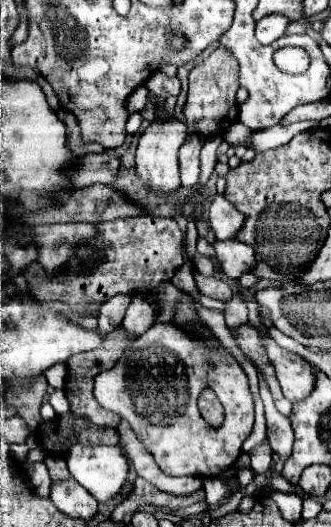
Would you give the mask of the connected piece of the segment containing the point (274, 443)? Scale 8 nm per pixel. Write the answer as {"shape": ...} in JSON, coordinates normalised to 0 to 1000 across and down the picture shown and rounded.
{"shape":[[[782,715],[782,750],[789,750],[789,761],[801,769],[813,841],[825,848],[825,856],[849,863],[849,871],[837,875],[837,882],[855,882],[855,875],[873,867],[873,856],[879,856],[879,844],[885,844],[885,814],[879,814],[879,803],[873,803],[873,795],[861,787],[849,787],[831,776],[825,753],[819,753],[813,734],[807,734],[807,727],[801,727],[795,715]]]}

